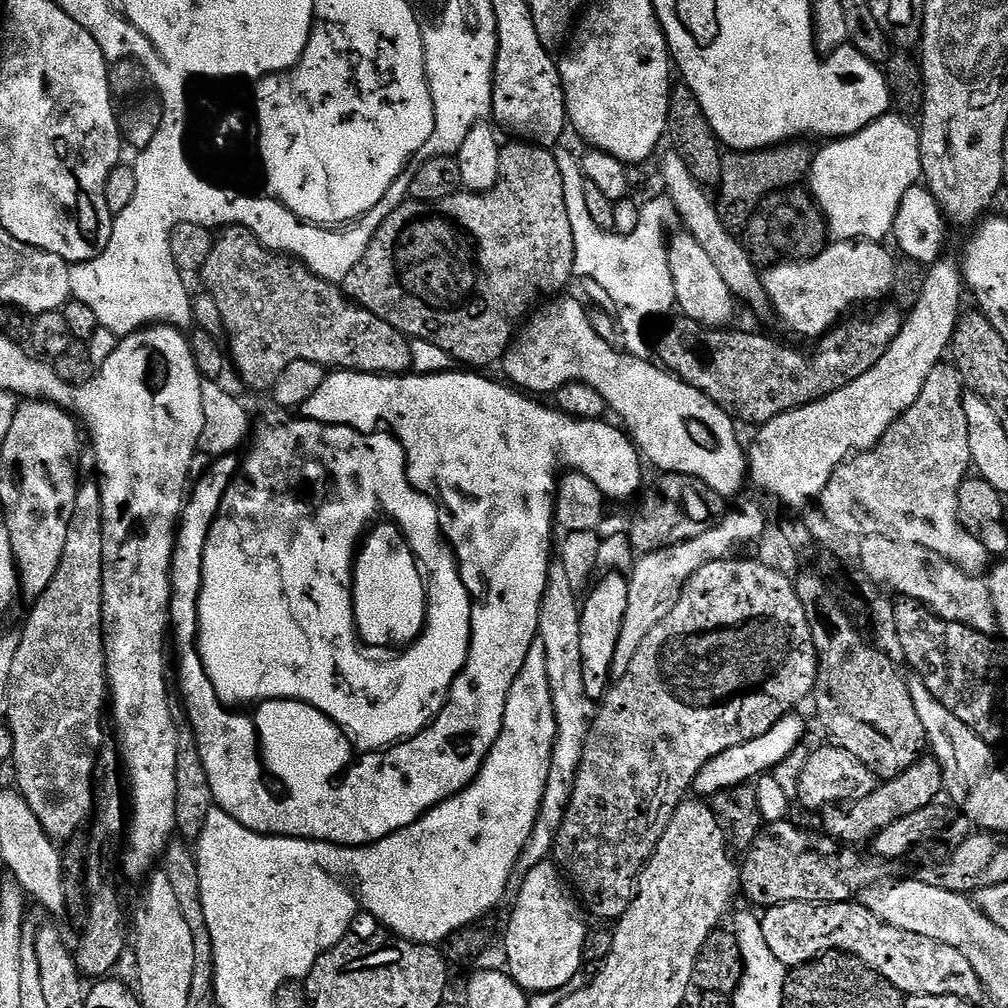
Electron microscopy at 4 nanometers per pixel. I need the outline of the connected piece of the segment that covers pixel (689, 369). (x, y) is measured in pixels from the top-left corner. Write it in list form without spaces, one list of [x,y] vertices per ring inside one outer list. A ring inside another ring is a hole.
[[[885,303],[883,306],[880,306],[880,307],[885,306],[885,308],[880,308],[877,310],[877,312],[868,312],[865,314],[865,316],[856,316],[857,314],[852,314],[852,315],[849,315],[847,318],[841,319],[840,323],[837,324],[835,328],[825,332],[823,336],[819,337],[817,344],[820,344],[820,345],[818,345],[817,348],[813,350],[813,352],[803,352],[803,350],[800,348],[791,348],[790,345],[783,344],[783,342],[780,340],[771,340],[770,337],[759,336],[759,334],[756,332],[731,332],[730,330],[731,327],[728,327],[728,326],[725,326],[723,328],[708,328],[706,325],[699,324],[697,320],[692,320],[689,318],[689,316],[683,315],[683,314],[677,315],[678,317],[677,320],[672,320],[669,322],[668,325],[665,326],[664,333],[662,333],[660,336],[660,341],[658,341],[657,344],[655,341],[654,352],[657,352],[657,354],[660,355],[660,357],[658,357],[659,363],[663,365],[663,367],[667,368],[668,371],[672,373],[672,375],[679,376],[681,380],[685,380],[685,382],[687,382],[690,386],[694,386],[695,388],[702,390],[706,395],[711,397],[711,399],[715,401],[716,404],[720,404],[724,408],[728,409],[728,411],[732,413],[733,417],[735,417],[737,421],[743,422],[743,420],[745,420],[745,422],[748,424],[753,424],[753,426],[759,426],[759,425],[765,424],[766,422],[770,422],[774,418],[778,418],[778,414],[786,414],[787,412],[789,412],[790,410],[794,410],[795,408],[801,408],[802,406],[806,406],[807,404],[813,404],[814,402],[818,402],[822,398],[826,398],[830,394],[834,394],[838,390],[842,390],[850,382],[854,382],[854,378],[858,378],[862,374],[866,374],[866,370],[870,370],[871,368],[873,368],[875,364],[877,364],[877,362],[879,362],[880,359],[882,358],[882,354],[886,354],[886,350],[888,349],[888,347],[892,345],[892,343],[894,342],[894,338],[900,332],[901,326],[904,325],[904,316],[902,315],[902,312],[899,312],[899,310],[896,309],[894,305],[892,304],[887,305],[887,304],[888,303]]]

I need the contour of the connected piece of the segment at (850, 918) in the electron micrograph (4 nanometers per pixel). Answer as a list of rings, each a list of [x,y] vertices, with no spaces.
[[[859,902],[847,904],[779,904],[763,913],[760,921],[762,934],[766,934],[766,944],[770,946],[774,956],[791,970],[799,964],[808,964],[817,956],[826,952],[849,952],[863,964],[869,964],[882,978],[886,978],[896,989],[910,996],[957,996],[963,1000],[979,1002],[985,999],[986,993],[978,974],[974,974],[974,966],[966,962],[966,958],[954,946],[946,946],[934,938],[922,938],[922,934],[910,934],[906,930],[898,930],[886,922],[882,922]]]

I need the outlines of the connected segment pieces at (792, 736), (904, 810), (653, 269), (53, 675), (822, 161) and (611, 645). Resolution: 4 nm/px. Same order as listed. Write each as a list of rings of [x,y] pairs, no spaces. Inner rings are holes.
[[[794,712],[789,713],[772,726],[766,734],[759,735],[758,738],[751,739],[742,746],[732,746],[722,754],[710,758],[710,762],[706,762],[706,766],[702,766],[702,770],[698,774],[694,785],[695,795],[700,798],[711,798],[722,790],[751,783],[765,773],[773,771],[778,762],[782,762],[783,758],[788,758],[805,739],[806,726],[803,720],[796,715],[798,714]]]
[[[928,754],[916,764],[915,771],[920,772],[920,784],[913,788],[908,788],[907,779],[888,778],[877,783],[874,794],[866,794],[866,798],[851,801],[847,806],[823,809],[823,831],[845,846],[860,846],[856,844],[863,840],[871,841],[876,833],[890,826],[890,822],[898,822],[898,818],[906,818],[906,814],[915,814],[917,810],[937,803],[944,792],[944,771],[940,768],[940,763],[935,756]]]
[[[568,148],[555,149],[558,170],[562,170],[562,190],[566,190],[566,214],[570,214],[570,230],[574,230],[574,272],[577,277],[585,276],[588,280],[596,280],[596,284],[612,299],[611,307],[618,321],[622,333],[623,351],[632,356],[647,357],[650,352],[650,340],[644,337],[644,323],[651,316],[660,316],[671,308],[677,307],[674,294],[674,278],[670,272],[668,261],[668,240],[664,236],[664,224],[677,219],[678,213],[675,203],[667,195],[659,194],[653,200],[643,201],[641,218],[638,227],[632,234],[620,236],[613,230],[606,230],[590,218],[590,210],[586,207],[586,194],[584,193],[584,166],[579,155],[575,156]]]
[[[81,483],[76,490],[74,498],[74,514],[70,514],[70,522],[68,523],[68,533],[66,534],[66,550],[62,550],[62,562],[58,566],[58,574],[54,574],[54,582],[50,582],[50,586],[46,586],[46,590],[31,605],[32,613],[28,616],[28,621],[24,624],[24,629],[20,632],[20,640],[15,641],[16,653],[14,654],[14,662],[10,666],[10,682],[8,683],[8,706],[6,715],[9,727],[12,730],[12,758],[11,767],[16,767],[16,784],[15,787],[26,798],[26,802],[30,806],[30,810],[34,810],[34,814],[38,818],[38,822],[42,822],[42,830],[46,830],[48,837],[57,842],[67,842],[75,832],[81,831],[89,823],[90,817],[94,811],[94,781],[96,779],[96,759],[100,753],[100,747],[104,745],[106,733],[104,733],[104,712],[106,716],[106,705],[110,700],[110,689],[108,686],[108,663],[106,662],[106,654],[104,653],[104,595],[102,594],[102,578],[104,577],[104,563],[102,562],[102,494],[100,493],[99,483],[93,484]]]
[[[889,114],[878,118],[861,132],[852,136],[833,139],[824,149],[817,151],[812,157],[810,173],[810,191],[816,197],[816,203],[824,211],[828,222],[829,233],[837,241],[870,240],[880,242],[892,236],[894,218],[898,214],[898,206],[902,206],[902,198],[906,190],[917,187],[921,179],[920,171],[920,134],[915,123],[900,114]]]
[[[608,570],[603,575],[600,581],[597,579],[591,585],[592,593],[588,597],[586,595],[583,597],[580,610],[584,694],[593,702],[603,701],[604,693],[610,687],[614,650],[618,647],[618,637],[622,635],[622,622],[626,622],[626,602],[630,598],[628,576],[625,573]]]

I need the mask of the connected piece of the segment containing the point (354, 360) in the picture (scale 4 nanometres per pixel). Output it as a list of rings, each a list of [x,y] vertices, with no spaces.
[[[228,226],[223,229],[224,232],[215,237],[210,256],[206,258],[202,275],[204,275],[203,287],[214,298],[214,302],[218,302],[218,311],[222,313],[222,322],[226,333],[226,344],[230,349],[230,360],[236,363],[236,372],[244,379],[244,384],[248,388],[253,388],[256,392],[267,393],[278,382],[278,378],[282,378],[282,372],[286,370],[286,366],[290,366],[290,362],[298,362],[306,360],[308,362],[318,362],[323,364],[328,370],[343,370],[345,372],[375,372],[386,376],[394,376],[404,374],[409,371],[408,368],[412,364],[412,348],[409,337],[405,336],[394,326],[390,326],[390,322],[378,319],[369,308],[364,308],[361,304],[356,304],[353,300],[349,300],[344,294],[343,287],[337,286],[331,280],[323,280],[320,276],[316,276],[310,269],[304,265],[299,259],[293,258],[288,254],[272,252],[258,239],[255,234],[245,228],[237,228]]]

